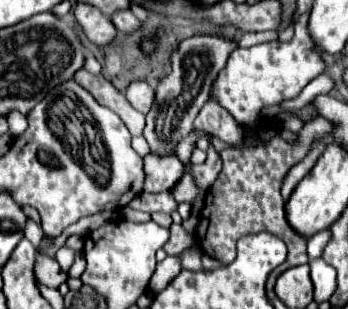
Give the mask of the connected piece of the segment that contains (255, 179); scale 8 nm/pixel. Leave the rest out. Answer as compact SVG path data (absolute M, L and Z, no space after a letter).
M317 117L307 123L301 131L297 133L297 145L285 143L278 134L271 137L269 141L263 141L261 145L229 145L223 149L219 155L223 159L223 169L219 177L215 179L215 185L211 185L205 207L201 211L201 225L197 227L197 245L201 251L225 265L233 263L235 259L235 243L239 237L249 235L249 233L273 233L279 239L285 241L289 249L289 257L283 265L277 267L277 277L291 267L307 263L307 253L305 245L307 239L299 237L287 223L285 219L285 203L279 193L279 185L289 171L291 165L301 161L305 153L309 151L309 145L315 137L325 135L331 131L331 123L323 117Z

